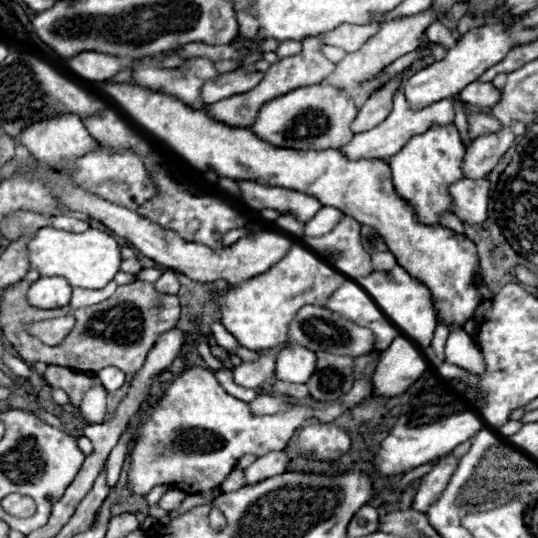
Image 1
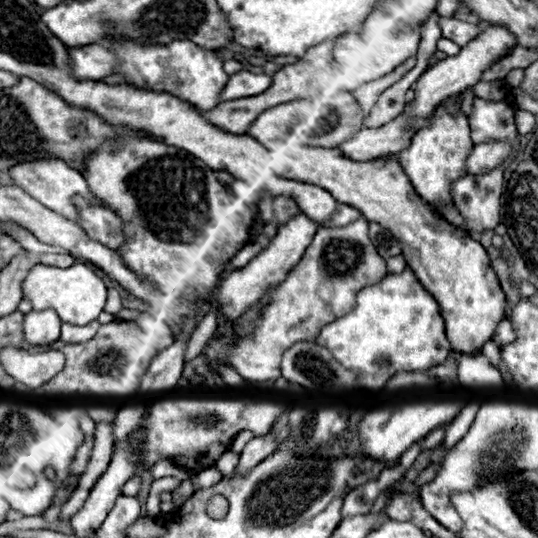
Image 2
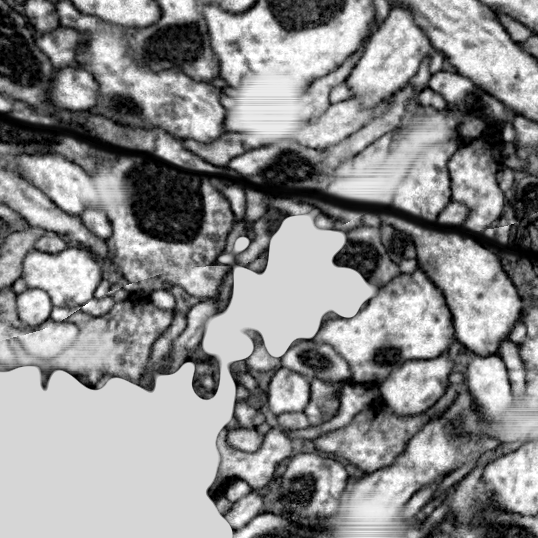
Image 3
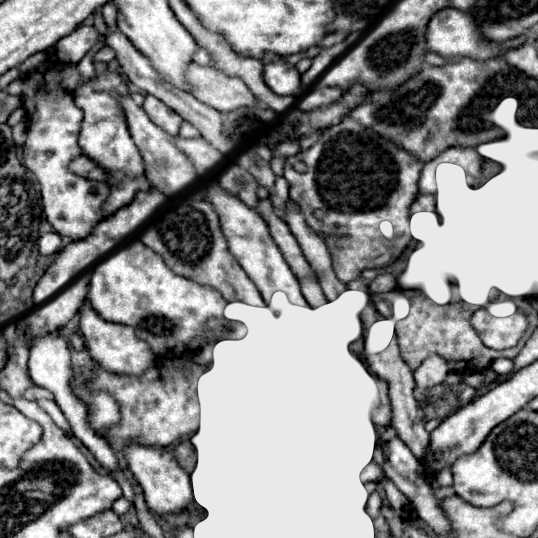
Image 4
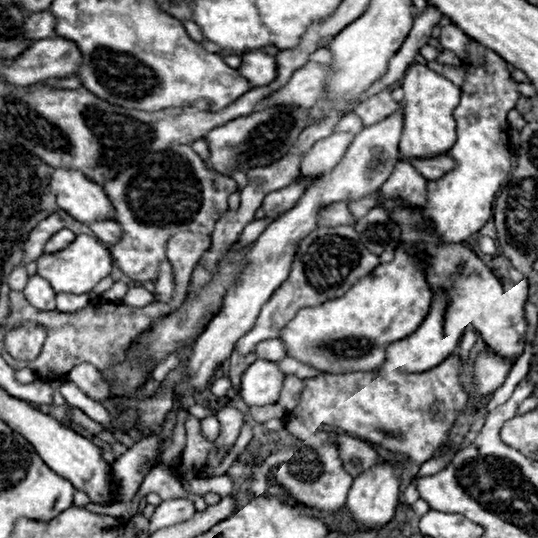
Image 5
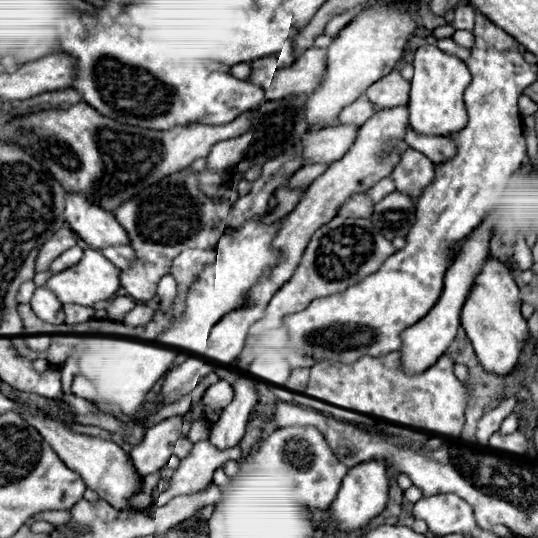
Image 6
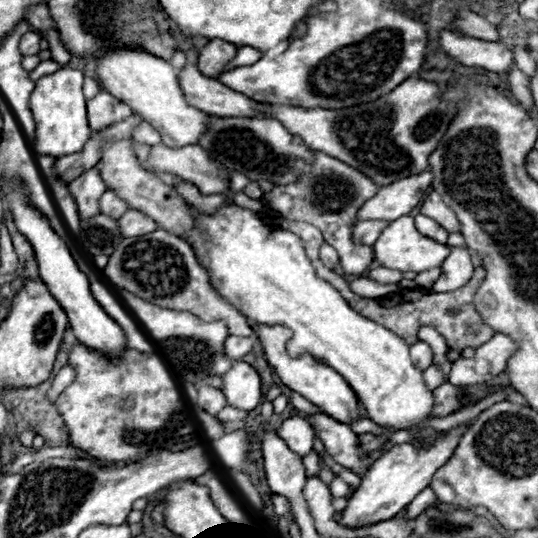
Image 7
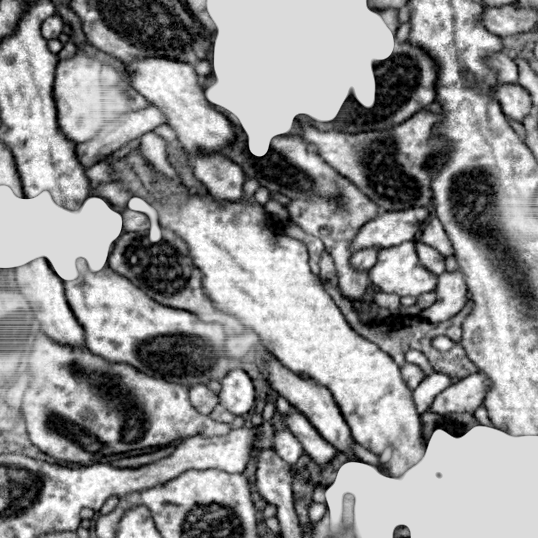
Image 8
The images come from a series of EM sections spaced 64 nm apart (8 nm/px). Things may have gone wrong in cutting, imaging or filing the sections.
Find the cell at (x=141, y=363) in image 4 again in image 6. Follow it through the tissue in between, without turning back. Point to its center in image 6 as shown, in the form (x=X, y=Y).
(x=421, y=346)

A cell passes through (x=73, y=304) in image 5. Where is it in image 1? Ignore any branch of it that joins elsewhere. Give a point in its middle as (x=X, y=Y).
(x=81, y=299)

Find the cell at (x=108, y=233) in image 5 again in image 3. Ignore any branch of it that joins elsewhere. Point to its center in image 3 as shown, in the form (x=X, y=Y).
(x=95, y=219)

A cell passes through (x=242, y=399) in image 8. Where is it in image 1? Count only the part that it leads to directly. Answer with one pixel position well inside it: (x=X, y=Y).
(x=296, y=364)

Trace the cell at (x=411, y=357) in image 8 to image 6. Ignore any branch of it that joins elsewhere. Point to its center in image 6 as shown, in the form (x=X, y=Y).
(x=70, y=371)

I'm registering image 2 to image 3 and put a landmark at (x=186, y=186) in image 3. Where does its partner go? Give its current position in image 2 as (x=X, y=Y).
(x=191, y=183)

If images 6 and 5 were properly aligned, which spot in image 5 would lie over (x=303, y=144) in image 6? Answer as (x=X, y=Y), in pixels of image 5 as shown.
(x=291, y=155)

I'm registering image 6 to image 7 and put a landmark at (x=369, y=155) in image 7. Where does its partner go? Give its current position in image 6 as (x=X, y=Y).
(x=125, y=184)

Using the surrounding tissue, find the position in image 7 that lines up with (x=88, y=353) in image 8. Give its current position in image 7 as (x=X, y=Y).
(x=121, y=346)

